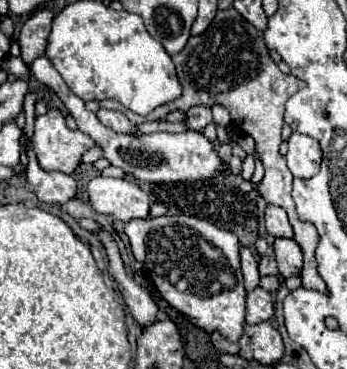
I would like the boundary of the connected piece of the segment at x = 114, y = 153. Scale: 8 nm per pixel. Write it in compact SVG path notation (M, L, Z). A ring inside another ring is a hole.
M39 57L31 63L31 73L47 87L51 87L57 97L67 107L69 115L77 121L79 129L87 133L97 147L103 149L103 157L115 165L121 167L125 173L135 175L141 181L153 181L153 183L177 183L177 181L199 181L199 179L211 179L217 175L219 167L223 165L219 155L211 149L209 139L199 131L187 131L187 133L149 133L149 135L123 135L117 133L97 121L97 115L85 109L85 101L71 93L63 77L57 73L57 69L51 65L47 57Z

